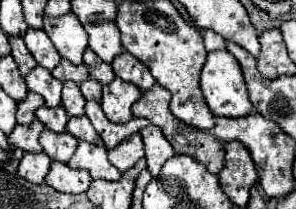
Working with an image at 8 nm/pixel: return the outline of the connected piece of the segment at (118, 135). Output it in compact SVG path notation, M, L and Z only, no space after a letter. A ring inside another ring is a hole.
M87 101L87 105L85 105L85 115L89 117L91 125L93 125L95 131L99 133L99 137L103 139L103 143L105 143L107 149L119 145L127 135L137 133L137 131L141 131L143 127L149 125L149 121L143 119L143 117L133 117L131 121L121 123L121 125L119 125L119 123L111 123L111 121L105 117L105 113L103 113L103 109L101 109L101 105L99 105L97 101Z

